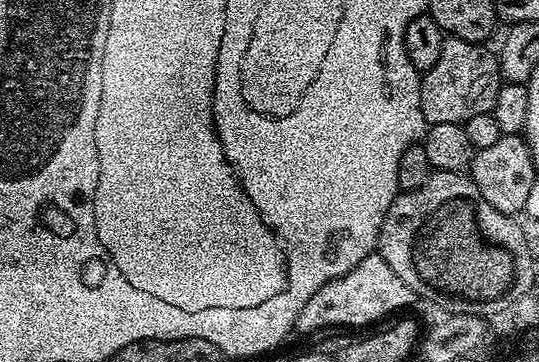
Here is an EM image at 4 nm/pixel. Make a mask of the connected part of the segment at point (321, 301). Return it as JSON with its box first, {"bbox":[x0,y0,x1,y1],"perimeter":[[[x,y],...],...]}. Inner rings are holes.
{"bbox":[295,254,416,332],"perimeter":[[[372,254],[357,262],[353,270],[341,274],[341,278],[333,278],[305,302],[305,307],[301,309],[301,314],[297,314],[295,332],[315,332],[321,330],[345,330],[341,328],[359,328],[362,324],[371,324],[374,320],[379,320],[382,316],[387,316],[390,312],[395,312],[398,308],[403,308],[406,304],[416,303],[415,292],[393,270],[389,267],[389,262],[377,254]]]}

